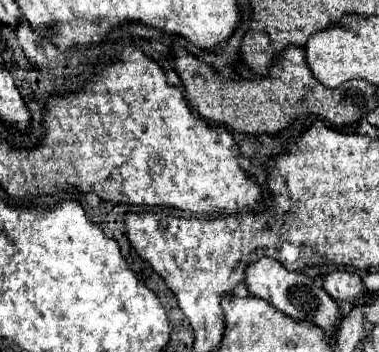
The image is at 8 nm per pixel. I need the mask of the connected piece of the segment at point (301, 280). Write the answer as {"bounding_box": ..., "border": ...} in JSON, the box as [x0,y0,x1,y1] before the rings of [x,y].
{"bounding_box":[246,258,342,336],"border":[[[260,258],[258,262],[248,264],[248,268],[246,268],[246,286],[248,286],[248,292],[252,296],[270,302],[282,314],[286,314],[294,320],[302,320],[302,322],[306,320],[306,322],[322,328],[330,336],[336,334],[338,324],[342,320],[342,312],[338,310],[338,322],[336,322],[336,302],[310,276],[306,276],[302,272],[290,272],[274,258]]]}

